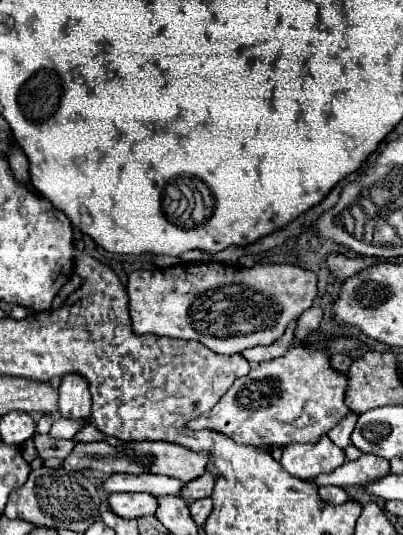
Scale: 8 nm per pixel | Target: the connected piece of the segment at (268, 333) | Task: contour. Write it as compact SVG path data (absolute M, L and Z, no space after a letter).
M215 261L177 263L167 269L133 271L127 279L127 295L131 329L135 335L155 333L175 339L195 339L215 353L233 355L255 345L271 345L275 337L281 337L287 325L313 305L317 297L317 275L309 269L289 263L265 263L251 269Z

